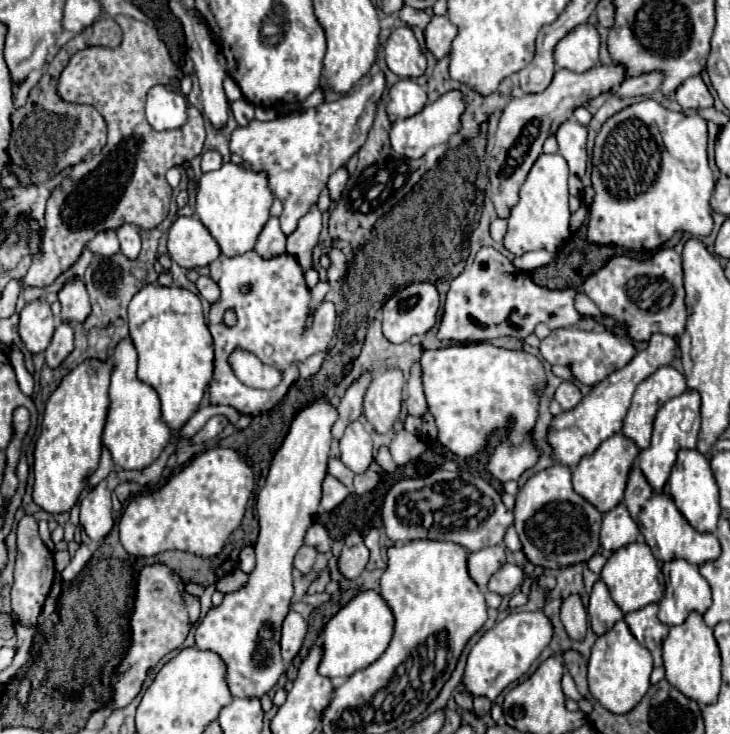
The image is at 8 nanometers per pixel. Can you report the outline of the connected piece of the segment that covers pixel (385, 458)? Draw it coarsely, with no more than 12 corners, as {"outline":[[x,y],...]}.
{"outline":[[380,448],[376,462],[388,472],[394,474],[398,466],[390,458],[388,448]]}

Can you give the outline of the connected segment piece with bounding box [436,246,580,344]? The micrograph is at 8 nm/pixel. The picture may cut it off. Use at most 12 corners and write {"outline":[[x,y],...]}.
{"outline":[[494,248],[452,280],[438,340],[524,340],[574,326],[548,290]]}

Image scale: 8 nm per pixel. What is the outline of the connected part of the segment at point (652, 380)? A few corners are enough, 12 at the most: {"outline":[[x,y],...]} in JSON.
{"outline":[[660,366],[638,384],[622,434],[648,448],[658,408],[686,390],[686,378]]}

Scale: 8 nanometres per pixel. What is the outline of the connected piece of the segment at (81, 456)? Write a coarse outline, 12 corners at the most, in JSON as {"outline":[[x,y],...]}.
{"outline":[[110,362],[48,398],[34,502],[70,512],[98,468]]}

